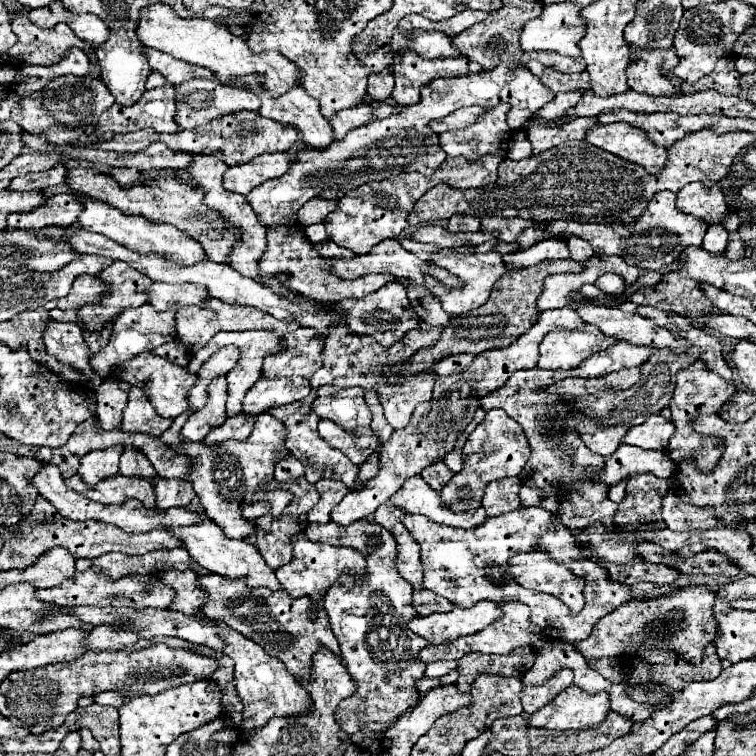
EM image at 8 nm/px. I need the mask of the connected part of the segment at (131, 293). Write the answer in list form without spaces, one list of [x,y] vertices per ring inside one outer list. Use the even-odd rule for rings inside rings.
[[[114,261],[108,269],[98,273],[104,283],[104,297],[98,305],[82,305],[78,319],[86,331],[102,331],[122,309],[146,303],[146,285],[150,279],[122,261]]]

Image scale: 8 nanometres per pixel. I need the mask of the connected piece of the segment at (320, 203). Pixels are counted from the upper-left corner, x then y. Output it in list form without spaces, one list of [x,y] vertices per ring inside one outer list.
[[[310,199],[300,211],[298,211],[298,223],[302,225],[314,225],[322,223],[326,215],[336,207],[336,201],[324,201],[324,199]]]

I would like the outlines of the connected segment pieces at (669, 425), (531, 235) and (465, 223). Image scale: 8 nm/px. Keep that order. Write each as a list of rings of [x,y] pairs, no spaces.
[[[650,415],[642,425],[628,429],[622,437],[622,443],[636,445],[642,449],[668,449],[668,441],[674,435],[676,425],[672,419],[664,419],[662,415]]]
[[[526,229],[520,237],[518,237],[518,241],[516,241],[516,245],[520,245],[520,247],[530,247],[530,245],[534,245],[534,243],[538,243],[538,241],[542,241],[542,239],[546,239],[546,235],[544,233],[538,233],[538,231],[534,231],[534,229]]]
[[[454,215],[448,221],[448,231],[450,233],[462,233],[462,231],[478,231],[480,229],[480,219],[468,217],[468,215]]]

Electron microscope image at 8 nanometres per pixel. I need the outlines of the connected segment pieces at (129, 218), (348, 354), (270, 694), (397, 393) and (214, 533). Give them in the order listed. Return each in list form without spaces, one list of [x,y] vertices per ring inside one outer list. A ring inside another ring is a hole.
[[[78,193],[76,197],[82,203],[82,213],[78,215],[76,223],[78,223],[78,227],[82,227],[86,231],[98,231],[130,249],[136,249],[138,253],[162,253],[162,255],[166,255],[178,263],[186,263],[186,265],[206,261],[206,253],[204,253],[202,245],[198,241],[194,241],[192,237],[188,237],[186,233],[174,229],[172,225],[154,223],[142,215],[126,215],[120,209],[116,209],[114,205],[88,197],[88,195],[82,195],[82,193]]]
[[[422,325],[420,329],[408,331],[408,333],[406,333],[400,341],[396,341],[394,345],[382,347],[378,341],[374,341],[374,337],[354,335],[354,333],[348,333],[346,329],[334,329],[334,331],[326,337],[326,343],[324,343],[324,351],[322,351],[324,365],[322,365],[322,371],[318,371],[318,373],[310,379],[310,383],[312,383],[312,387],[316,389],[318,385],[330,383],[332,379],[336,379],[336,377],[340,377],[340,375],[370,373],[370,371],[376,371],[380,365],[406,363],[406,361],[410,361],[410,357],[412,357],[418,349],[428,347],[428,345],[434,345],[434,341],[438,341],[438,337],[440,337],[440,331],[442,331],[442,327]]]
[[[218,623],[216,631],[218,631],[218,637],[222,637],[222,641],[224,641],[222,653],[232,657],[232,661],[236,663],[236,669],[234,669],[236,691],[238,691],[238,697],[244,705],[242,723],[236,729],[238,739],[242,739],[242,735],[250,735],[256,729],[262,729],[272,717],[300,717],[300,715],[312,713],[310,695],[286,671],[282,661],[278,661],[276,657],[266,655],[260,645],[242,637],[242,633],[230,629],[228,625]]]
[[[420,373],[416,379],[406,381],[404,385],[380,385],[380,401],[384,407],[384,415],[394,430],[406,427],[414,407],[420,401],[430,401],[432,397],[434,375]]]
[[[202,519],[200,523],[190,525],[190,527],[170,527],[168,533],[178,537],[182,541],[182,547],[190,553],[190,557],[196,559],[200,563],[200,567],[204,567],[210,573],[226,575],[230,579],[248,577],[250,587],[268,587],[268,589],[280,589],[282,587],[278,583],[274,571],[264,563],[262,555],[258,553],[258,549],[252,543],[228,539],[212,519]]]

